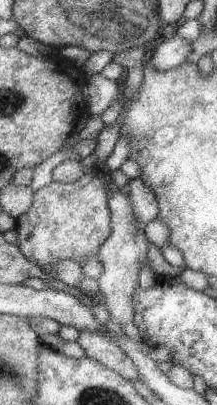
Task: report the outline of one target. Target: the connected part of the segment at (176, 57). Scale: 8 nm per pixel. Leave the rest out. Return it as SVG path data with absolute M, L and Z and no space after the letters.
M177 34L169 40L160 40L159 45L149 52L149 60L159 70L171 70L174 66L185 63L191 52L192 43Z

